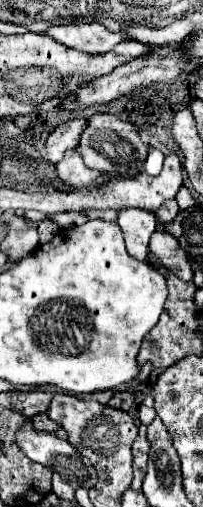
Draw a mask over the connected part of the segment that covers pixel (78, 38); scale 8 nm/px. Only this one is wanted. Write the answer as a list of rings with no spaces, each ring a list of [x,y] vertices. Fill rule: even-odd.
[[[91,22],[91,24],[51,26],[45,34],[53,36],[53,40],[57,40],[57,42],[69,46],[69,48],[81,50],[85,54],[105,54],[105,52],[113,50],[113,46],[117,42],[129,40],[121,32],[113,34],[105,26],[101,26],[97,22]]]

